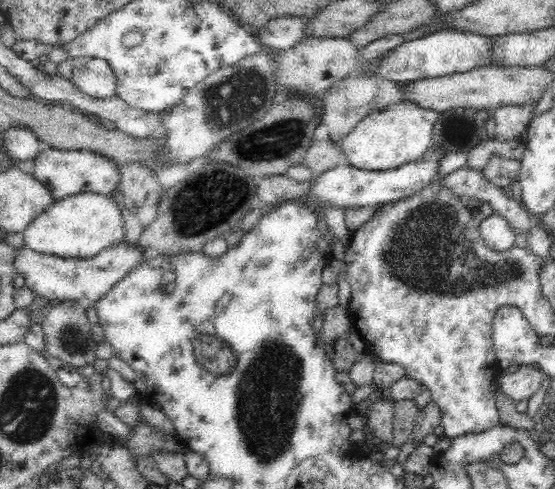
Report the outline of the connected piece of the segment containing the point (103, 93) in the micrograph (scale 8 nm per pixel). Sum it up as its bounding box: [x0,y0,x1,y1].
[71,58,117,99]

